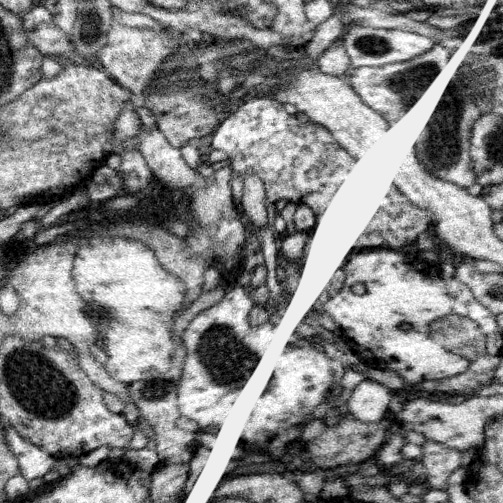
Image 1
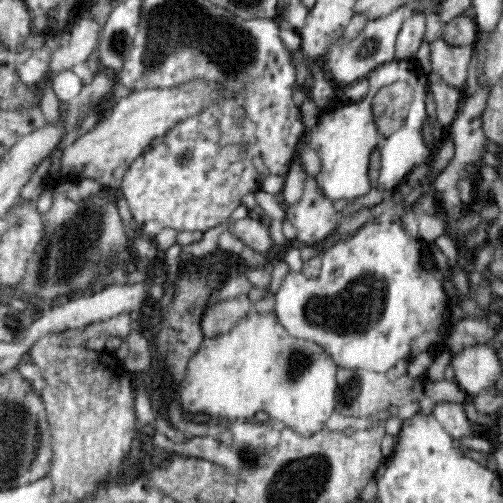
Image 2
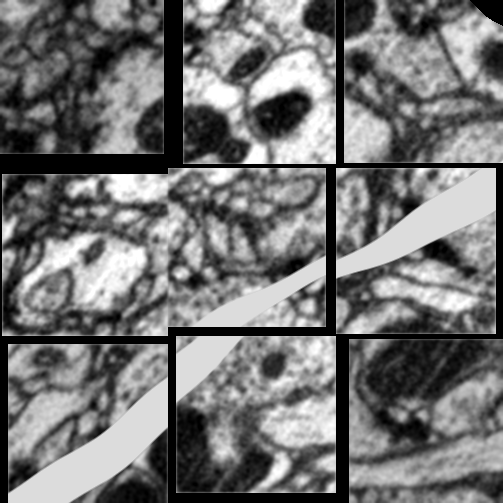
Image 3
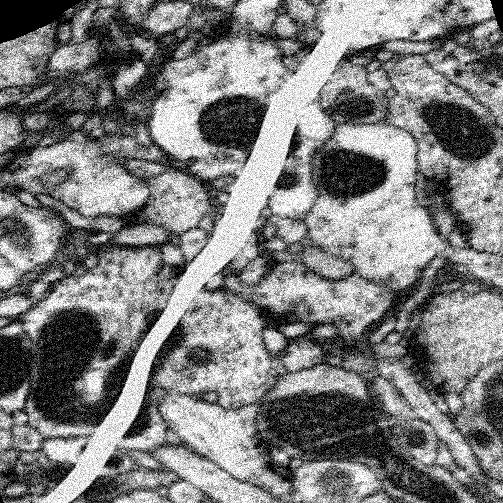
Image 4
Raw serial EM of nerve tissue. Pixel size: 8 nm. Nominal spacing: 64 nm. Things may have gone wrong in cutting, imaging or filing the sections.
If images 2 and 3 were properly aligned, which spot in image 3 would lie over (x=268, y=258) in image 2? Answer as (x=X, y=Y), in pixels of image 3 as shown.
(x=223, y=213)

